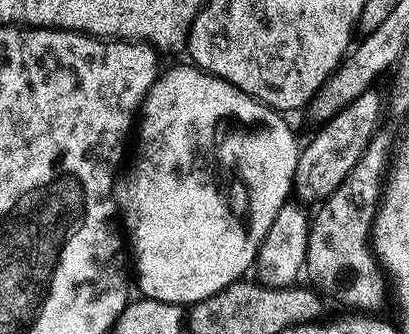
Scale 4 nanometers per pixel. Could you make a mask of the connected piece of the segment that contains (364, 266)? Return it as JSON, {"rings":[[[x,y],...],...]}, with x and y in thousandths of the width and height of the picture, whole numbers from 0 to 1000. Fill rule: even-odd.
{"rings":[[[787,617],[775,626],[775,632],[780,629],[778,659],[773,647],[773,665],[760,668],[760,677],[758,677],[758,710],[753,713],[753,760],[748,763],[746,811],[753,817],[753,826],[758,814],[760,832],[768,835],[770,844],[780,850],[778,853],[768,847],[770,853],[775,853],[780,865],[800,862],[800,868],[807,871],[812,883],[829,886],[829,892],[836,895],[839,904],[846,910],[858,910],[858,916],[866,919],[858,925],[914,928],[914,919],[919,919],[922,910],[929,907],[934,898],[936,829],[929,823],[927,799],[919,793],[919,772],[914,760],[910,757],[907,734],[900,728],[900,635],[895,647],[895,635],[885,623],[797,623],[797,620],[807,620],[807,617]]]}

